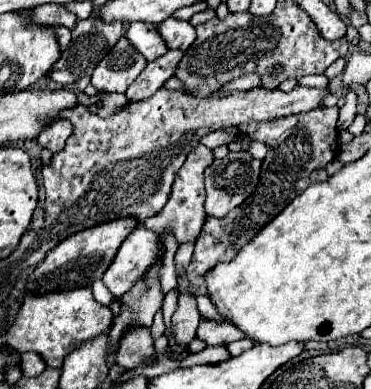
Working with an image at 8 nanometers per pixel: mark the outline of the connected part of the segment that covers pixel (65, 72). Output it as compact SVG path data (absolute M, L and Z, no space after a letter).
M94 16L88 18L88 20L80 20L76 24L76 28L72 30L72 42L70 42L70 46L62 52L58 64L54 64L52 80L58 82L58 84L62 84L62 86L72 86L82 76L92 76L92 72L98 66L98 62L110 52L110 48L118 42L118 38L122 34L124 34L122 22L110 22L110 24L106 24L104 20L98 20Z

